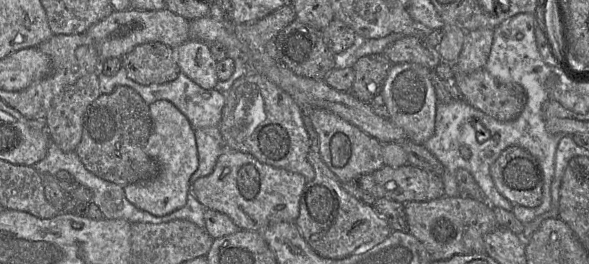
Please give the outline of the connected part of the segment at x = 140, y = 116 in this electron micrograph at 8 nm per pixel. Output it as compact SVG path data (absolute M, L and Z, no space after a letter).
M119 86L111 94L101 94L86 110L80 143L75 149L84 166L94 175L122 187L154 179L160 173L158 163L147 155L145 146L151 133L149 105L132 88Z

